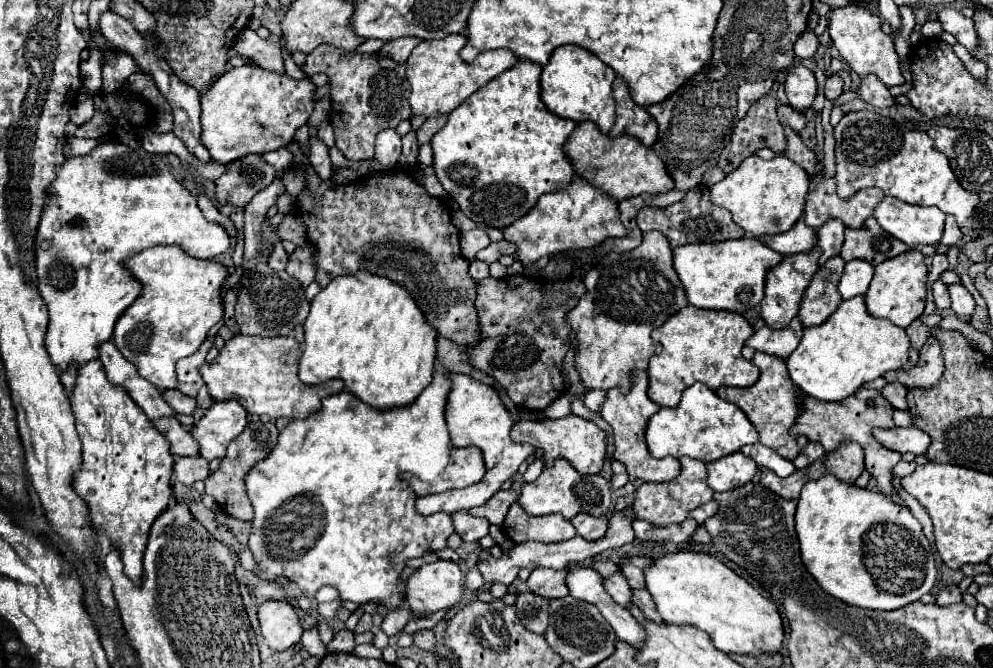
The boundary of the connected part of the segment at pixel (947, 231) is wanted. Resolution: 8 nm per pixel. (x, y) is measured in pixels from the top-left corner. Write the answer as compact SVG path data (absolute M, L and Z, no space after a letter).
M952 214L946 216L946 228L944 228L944 236L940 240L940 244L946 244L946 246L954 246L956 242L962 240L962 230L958 226L958 222L954 220Z

